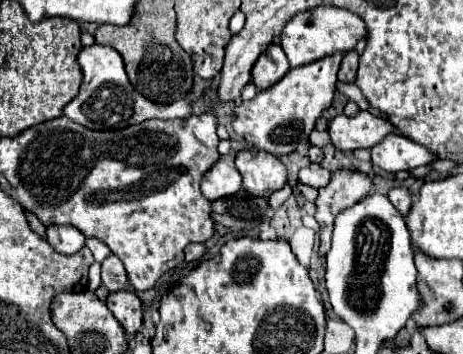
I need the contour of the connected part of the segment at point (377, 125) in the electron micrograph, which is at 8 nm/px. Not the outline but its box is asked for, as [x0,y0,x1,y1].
[330,111,400,151]

